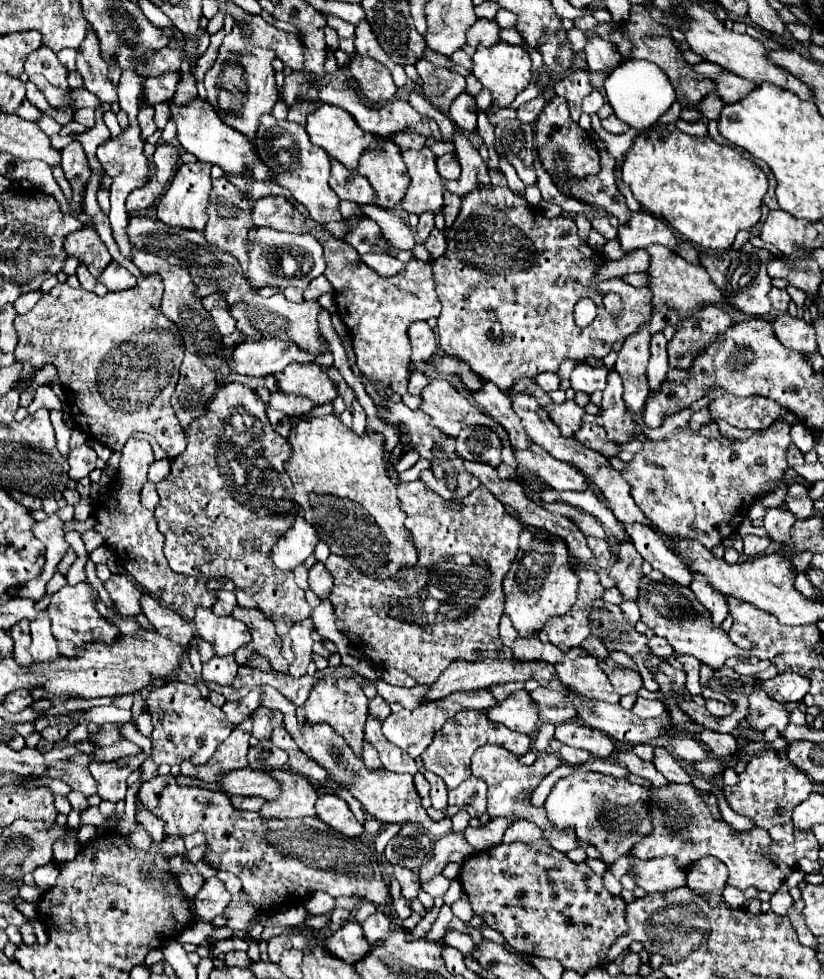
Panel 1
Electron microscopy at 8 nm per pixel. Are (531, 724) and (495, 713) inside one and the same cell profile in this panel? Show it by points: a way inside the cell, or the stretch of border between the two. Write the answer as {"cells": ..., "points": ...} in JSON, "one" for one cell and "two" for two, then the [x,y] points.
{"cells":"one","points":[[513,714]]}

